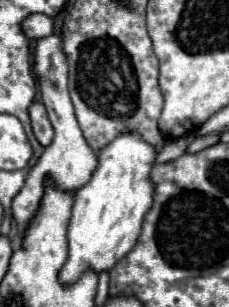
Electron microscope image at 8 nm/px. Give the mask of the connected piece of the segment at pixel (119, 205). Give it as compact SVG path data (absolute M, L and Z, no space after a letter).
M137 132L119 134L113 142L109 142L105 148L99 150L97 168L95 168L91 180L85 186L81 186L75 194L75 202L73 202L73 210L71 210L71 222L69 222L69 230L67 230L69 258L61 270L61 282L63 284L77 282L79 276L89 268L93 268L95 272L111 270L127 252L133 250L133 246L139 238L139 232L141 232L143 218L153 204L151 168L155 166L157 154L159 154L159 150L155 146L151 146L149 142L145 142Z

